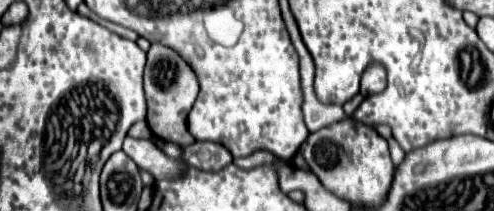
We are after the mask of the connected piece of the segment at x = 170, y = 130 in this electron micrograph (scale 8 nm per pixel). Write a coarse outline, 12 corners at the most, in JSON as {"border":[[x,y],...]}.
{"border":[[151,44],[145,66],[147,124],[189,146],[195,72],[171,48]]}

